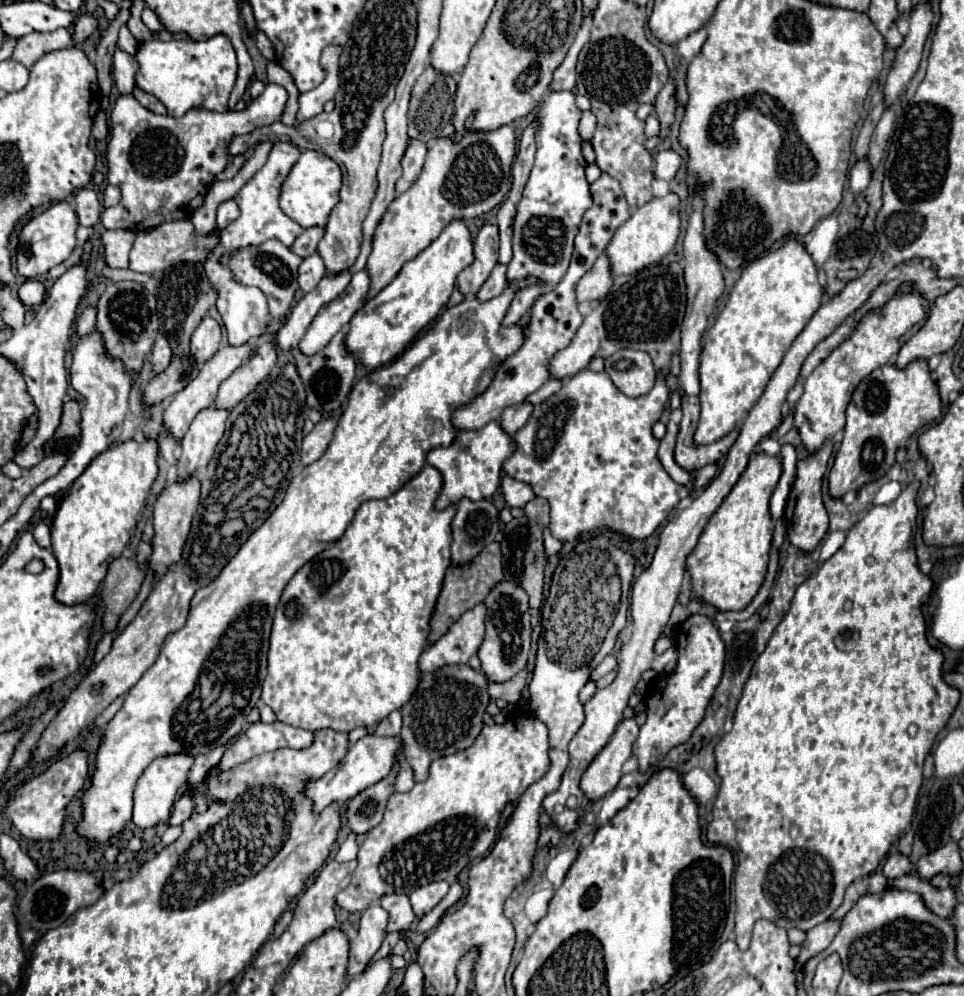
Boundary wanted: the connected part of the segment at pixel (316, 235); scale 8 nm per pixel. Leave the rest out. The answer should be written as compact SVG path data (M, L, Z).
M311 227L311 229L305 229L297 239L295 243L291 245L291 251L297 253L299 257L309 257L317 251L317 243L321 241L323 237L323 229L321 227Z

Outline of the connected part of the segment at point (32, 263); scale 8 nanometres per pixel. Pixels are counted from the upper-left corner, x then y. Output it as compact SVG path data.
M65 201L53 203L41 215L33 217L19 235L19 249L17 249L19 275L23 275L25 279L35 279L39 275L45 275L51 267L63 263L75 249L75 243L77 243L75 229L77 229L77 215L73 207Z

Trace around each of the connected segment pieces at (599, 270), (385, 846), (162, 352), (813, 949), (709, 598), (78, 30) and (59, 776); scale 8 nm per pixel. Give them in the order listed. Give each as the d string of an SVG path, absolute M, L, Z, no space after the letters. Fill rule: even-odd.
M599 255L595 265L581 277L581 281L575 287L575 299L581 301L595 301L599 297L605 297L613 285L611 265L607 255Z
M527 713L509 717L505 725L485 725L481 735L469 749L433 761L427 781L415 783L409 793L393 793L389 797L383 821L359 845L357 869L351 873L349 887L335 895L335 903L349 913L359 913L369 905L377 903L381 895L409 895L417 887L433 881L455 881L463 867L467 867L473 859L483 857L487 849L495 843L497 823L505 805L519 799L519 795L531 783L545 775L545 771L549 769L547 751L549 739L545 723Z
M165 335L157 337L157 341L153 345L153 351L151 351L151 363L153 363L153 373L161 373L169 367L171 349L169 349L169 343L167 343Z
M825 921L825 923L821 923L821 925L813 927L813 931L809 931L809 933L807 933L805 943L801 945L801 953L799 953L797 961L799 961L801 965L805 965L805 963L807 963L811 957L815 957L817 953L825 951L825 949L831 945L833 937L837 935L839 925L841 925L841 923Z
M753 453L747 469L711 515L695 549L687 555L691 591L703 603L719 611L743 611L757 595L769 561L773 521L769 515L769 497L781 475L781 459L765 453Z
M81 15L75 23L75 31L73 31L73 41L75 43L83 43L85 39L89 39L91 35L95 35L97 31L97 17L95 15Z
M79 749L63 759L53 761L51 767L47 767L47 771L43 775L39 775L35 779L31 779L29 783L21 785L19 789L15 789L17 797L13 797L7 803L7 815L13 823L13 827L25 839L33 839L33 841L57 839L63 831L65 807L75 797L75 793L83 787L85 779L87 779L87 753L85 751Z

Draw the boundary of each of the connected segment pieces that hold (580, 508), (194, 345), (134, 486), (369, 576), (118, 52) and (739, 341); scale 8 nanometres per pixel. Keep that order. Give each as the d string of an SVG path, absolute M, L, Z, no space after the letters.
M583 369L569 377L567 383L545 403L533 409L525 427L513 435L515 451L503 463L503 471L517 481L529 483L535 495L549 501L549 531L559 541L575 541L583 533L595 529L609 529L631 541L643 541L659 527L669 511L689 495L689 489L675 483L657 459L659 441L653 437L651 429L659 421L667 399L669 389L663 373L657 375L655 387L647 395L627 397L613 385L605 371L595 373Z
M205 315L201 319L201 323L197 325L197 329L193 331L193 337L191 337L191 353L193 353L193 357L197 361L211 359L219 349L219 341L221 341L219 323L211 315Z
M125 441L119 447L103 451L91 461L91 465L77 477L77 481L67 491L65 501L59 505L57 515L51 527L53 553L59 561L59 581L55 589L55 599L63 605L79 605L89 601L99 589L101 581L107 575L107 567L113 559L121 557L121 551L129 543L129 531L137 523L139 511L145 507L147 497L151 495L151 485L157 477L157 441Z
M423 465L423 469L391 497L381 501L365 501L357 509L343 537L335 541L329 549L321 551L311 561L307 561L287 583L273 619L271 647L267 656L268 673L263 683L263 695L261 695L261 699L275 711L281 723L289 723L293 727L301 727L309 731L333 729L333 731L347 733L347 731L353 731L355 727L371 727L379 723L391 711L401 709L409 701L409 695L413 695L413 687L417 687L417 679L421 675L417 671L417 659L425 649L425 619L429 619L429 611L433 611L433 599L437 599L437 587L441 587L441 579L449 567L449 523L457 507L447 507L445 511L437 511L433 507L441 491L441 485L443 485L441 473L431 465Z
M117 47L113 53L113 79L115 79L119 93L131 93L133 91L135 73L137 73L135 57Z
M797 239L755 259L743 269L725 309L705 333L699 361L701 417L693 441L709 445L737 429L765 391L793 339L819 309L823 289L811 255Z

